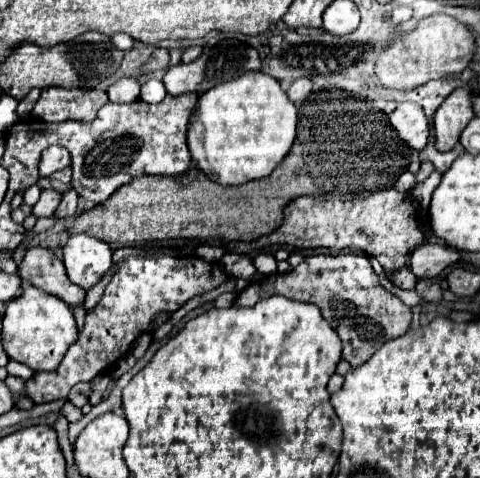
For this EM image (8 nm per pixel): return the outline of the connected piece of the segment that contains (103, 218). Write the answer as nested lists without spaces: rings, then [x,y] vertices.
[[[353,97],[337,101],[303,101],[299,107],[299,125],[293,149],[289,151],[289,157],[285,157],[269,177],[245,183],[241,187],[221,187],[219,183],[209,181],[207,175],[201,173],[197,167],[189,167],[177,177],[139,177],[117,189],[101,205],[95,205],[91,211],[83,211],[79,217],[75,217],[67,233],[87,233],[95,239],[109,243],[113,251],[141,243],[159,243],[175,239],[207,241],[211,237],[217,237],[225,243],[253,241],[261,235],[269,235],[281,225],[285,205],[297,195],[337,197],[389,189],[395,179],[403,171],[407,171],[409,163],[411,149],[397,137],[397,131],[389,125],[387,115],[383,111],[377,111],[371,101],[361,101]]]

